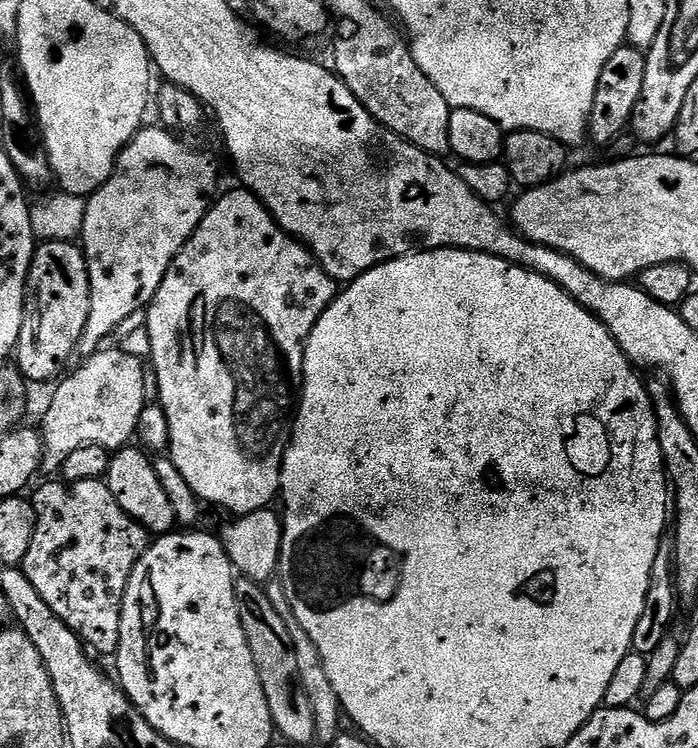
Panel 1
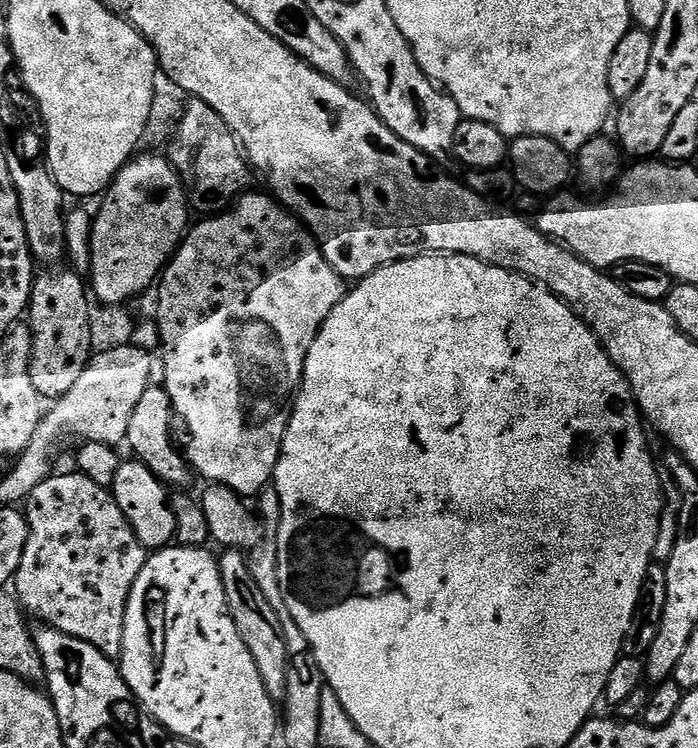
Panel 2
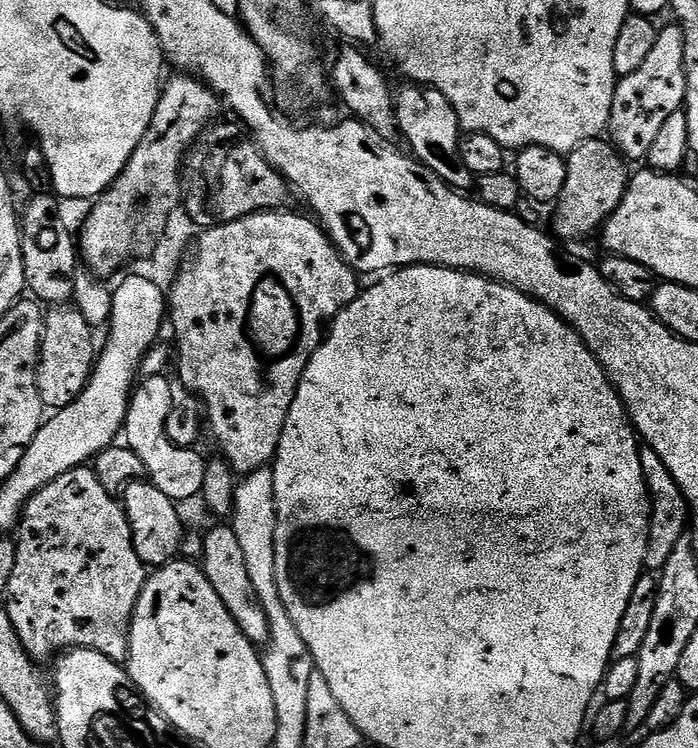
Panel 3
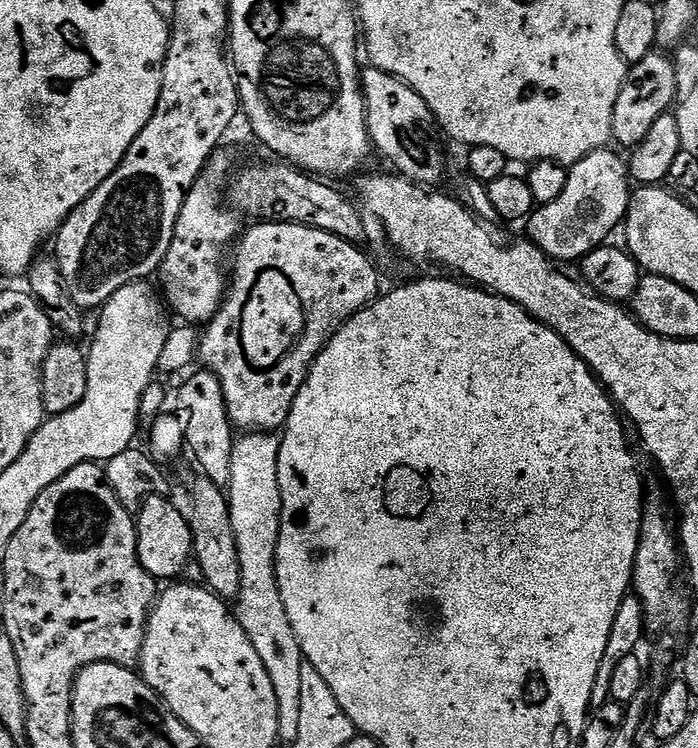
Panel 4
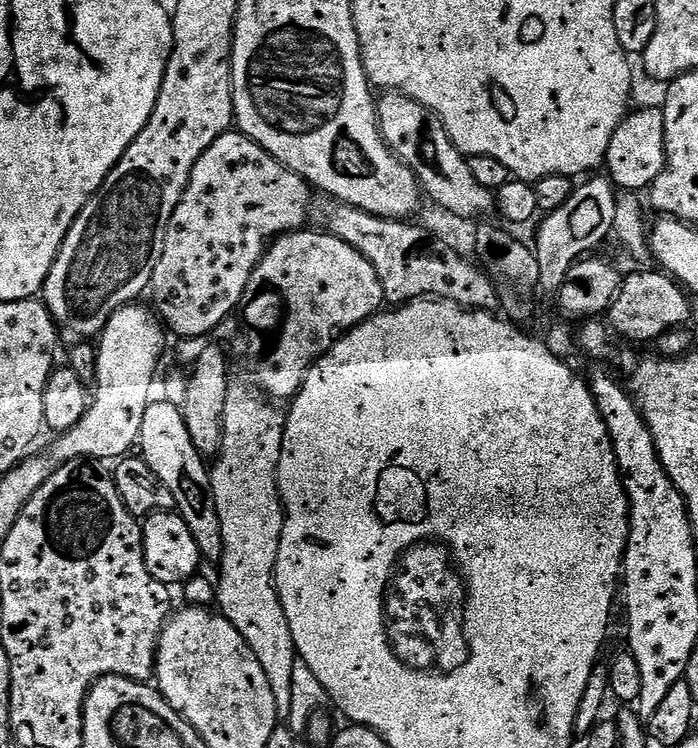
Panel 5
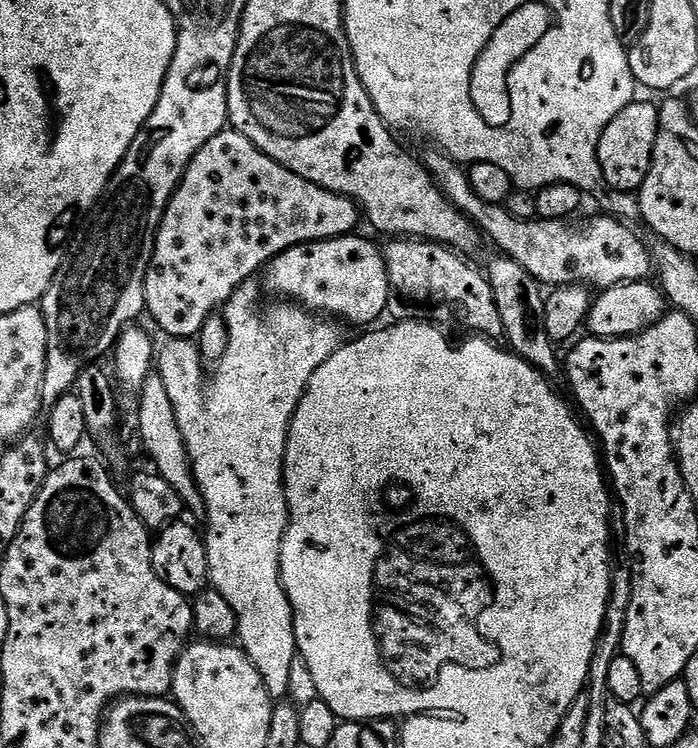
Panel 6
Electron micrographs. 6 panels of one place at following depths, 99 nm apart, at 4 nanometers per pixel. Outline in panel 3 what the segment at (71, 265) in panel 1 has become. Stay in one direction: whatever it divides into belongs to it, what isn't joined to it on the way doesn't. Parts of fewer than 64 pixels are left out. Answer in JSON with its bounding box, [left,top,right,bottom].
[36,306,98,410]

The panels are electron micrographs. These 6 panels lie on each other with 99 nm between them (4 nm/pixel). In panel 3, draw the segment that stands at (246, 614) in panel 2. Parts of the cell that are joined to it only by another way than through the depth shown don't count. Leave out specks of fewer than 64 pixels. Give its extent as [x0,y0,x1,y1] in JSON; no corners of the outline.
[202,526,270,646]

